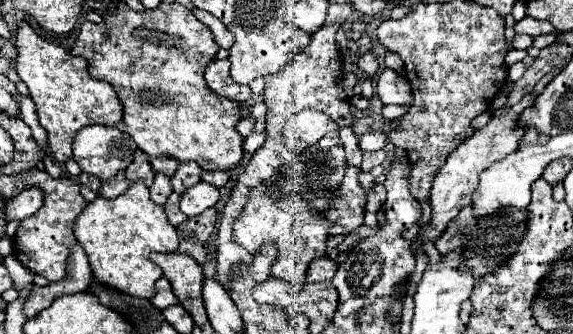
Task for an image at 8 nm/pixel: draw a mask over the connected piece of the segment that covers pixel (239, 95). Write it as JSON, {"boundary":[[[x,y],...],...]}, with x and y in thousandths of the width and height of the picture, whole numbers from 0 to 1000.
{"boundary":[[[372,180],[361,210],[358,210],[358,240],[361,240],[361,257],[400,293],[400,299],[410,299],[417,311],[428,311],[438,299],[438,263],[435,257],[421,257],[421,251],[410,251],[400,228],[400,180]]]}

